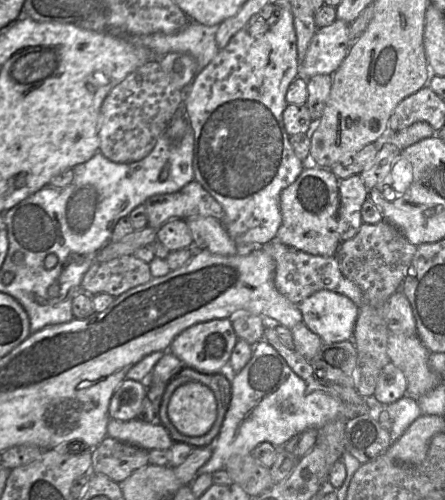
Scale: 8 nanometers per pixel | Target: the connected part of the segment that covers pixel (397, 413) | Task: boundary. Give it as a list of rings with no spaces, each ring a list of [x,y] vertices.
[[[407,394],[394,403],[382,405],[375,401],[374,397],[367,399],[370,413],[386,409],[393,419],[393,425],[390,430],[392,443],[406,431],[406,429],[421,416],[422,412],[418,400]]]

